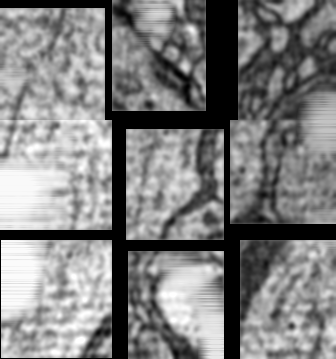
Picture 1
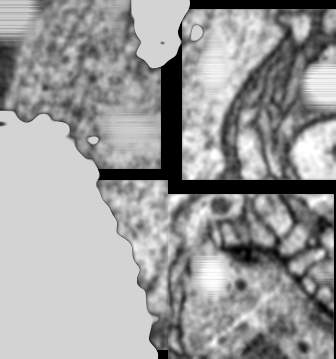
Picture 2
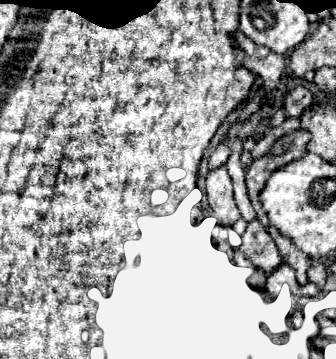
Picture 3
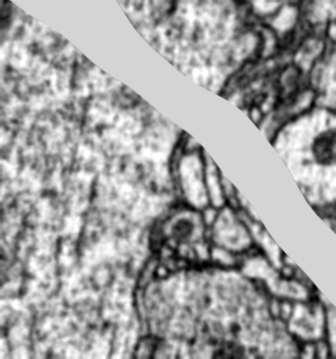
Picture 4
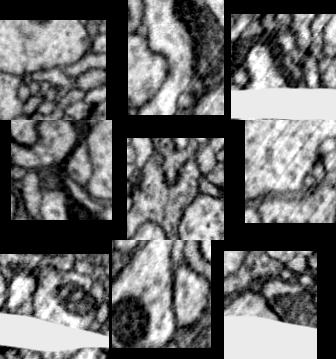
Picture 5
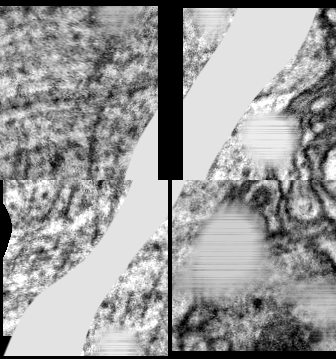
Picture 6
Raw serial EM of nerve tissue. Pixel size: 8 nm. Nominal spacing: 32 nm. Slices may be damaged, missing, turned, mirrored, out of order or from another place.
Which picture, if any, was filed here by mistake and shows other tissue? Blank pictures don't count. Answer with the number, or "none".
5

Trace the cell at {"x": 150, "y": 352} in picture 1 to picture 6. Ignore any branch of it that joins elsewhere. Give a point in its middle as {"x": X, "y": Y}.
{"x": 303, "y": 205}

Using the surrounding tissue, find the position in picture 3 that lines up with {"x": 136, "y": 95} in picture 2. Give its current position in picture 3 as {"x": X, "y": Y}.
{"x": 127, "y": 162}

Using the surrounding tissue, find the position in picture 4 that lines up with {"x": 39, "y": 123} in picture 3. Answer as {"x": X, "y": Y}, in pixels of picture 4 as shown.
{"x": 18, "y": 99}

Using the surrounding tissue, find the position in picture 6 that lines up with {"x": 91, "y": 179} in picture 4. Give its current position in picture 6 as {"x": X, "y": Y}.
{"x": 117, "y": 139}

